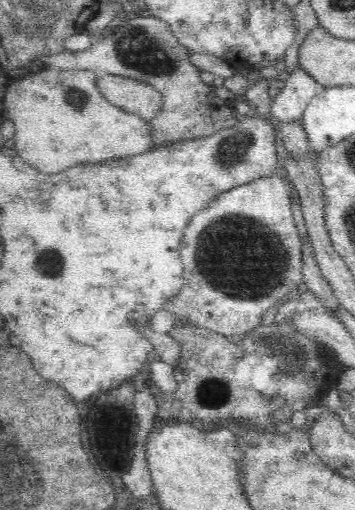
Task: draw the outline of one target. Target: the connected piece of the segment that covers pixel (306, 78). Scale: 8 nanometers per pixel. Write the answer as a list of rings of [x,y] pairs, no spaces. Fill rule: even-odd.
[[[301,66],[284,77],[284,89],[271,102],[271,114],[275,122],[298,122],[303,120],[304,110],[324,87],[316,82]]]

